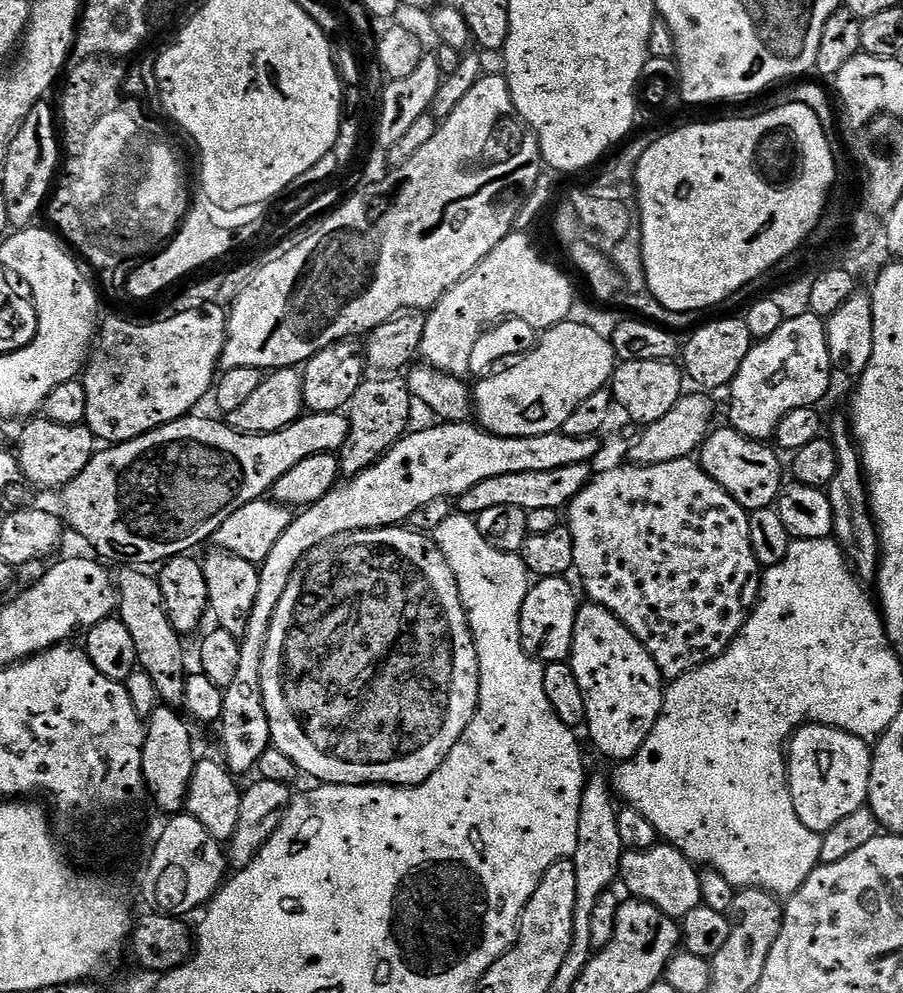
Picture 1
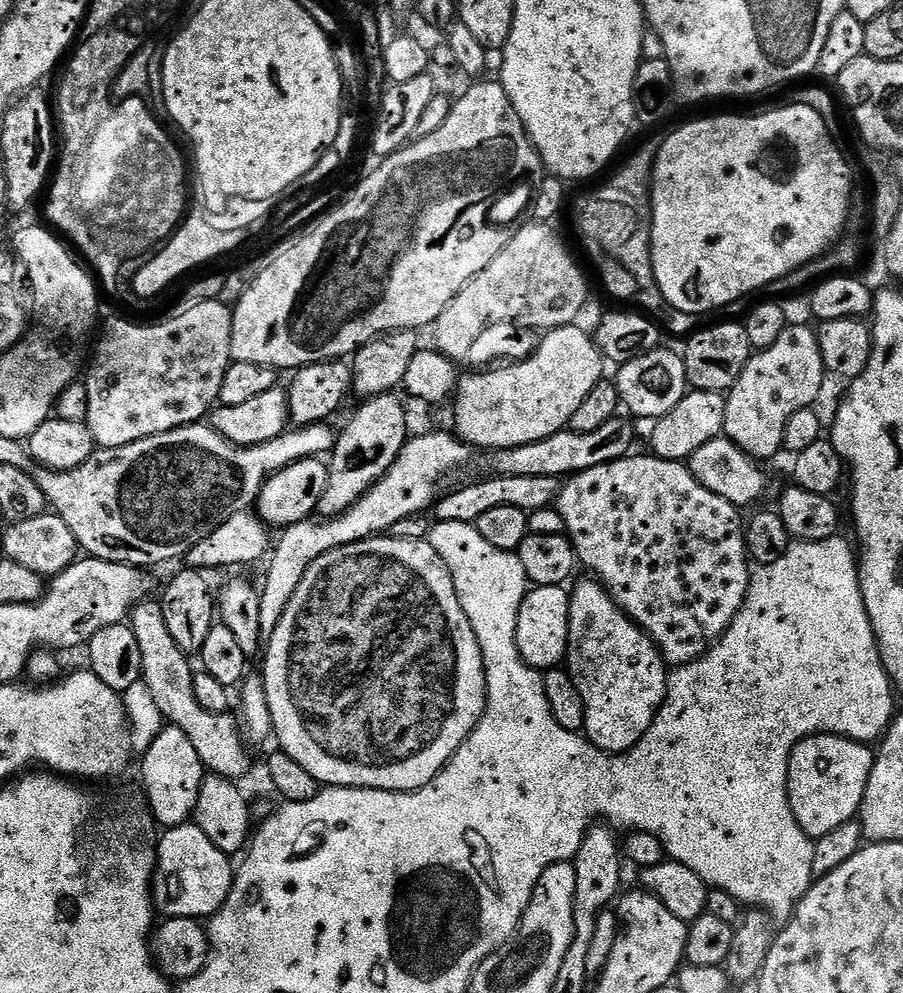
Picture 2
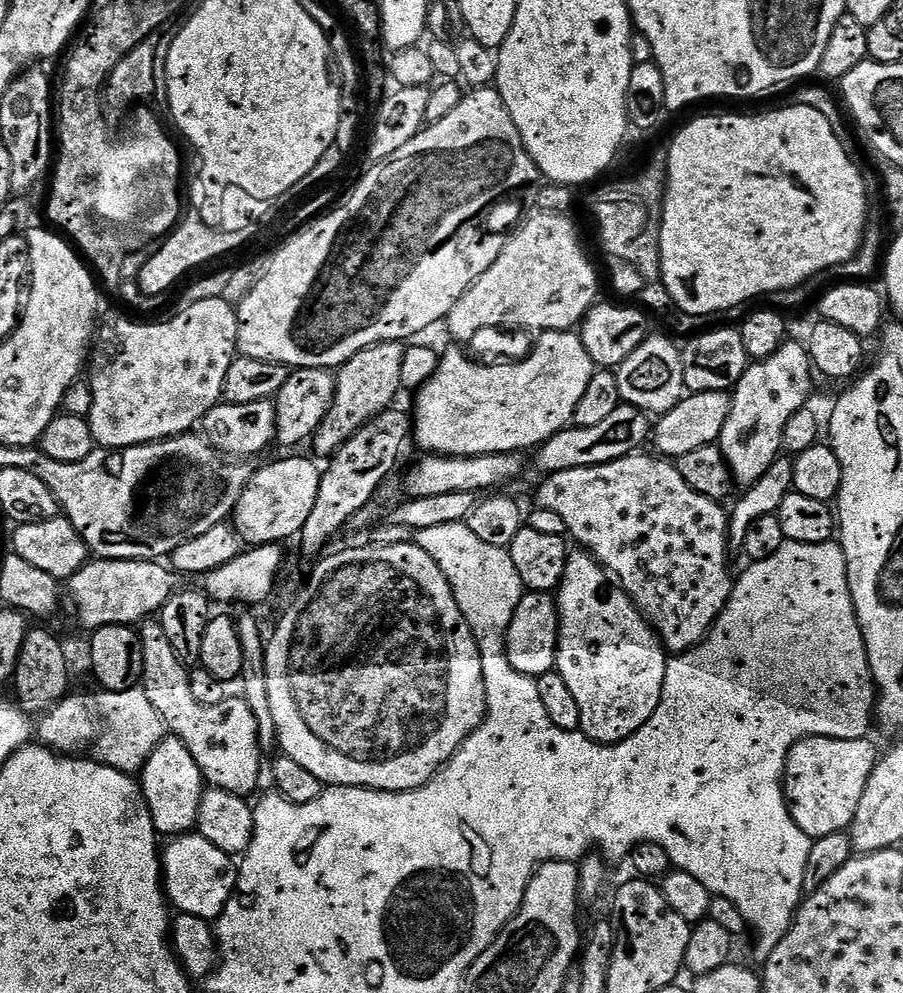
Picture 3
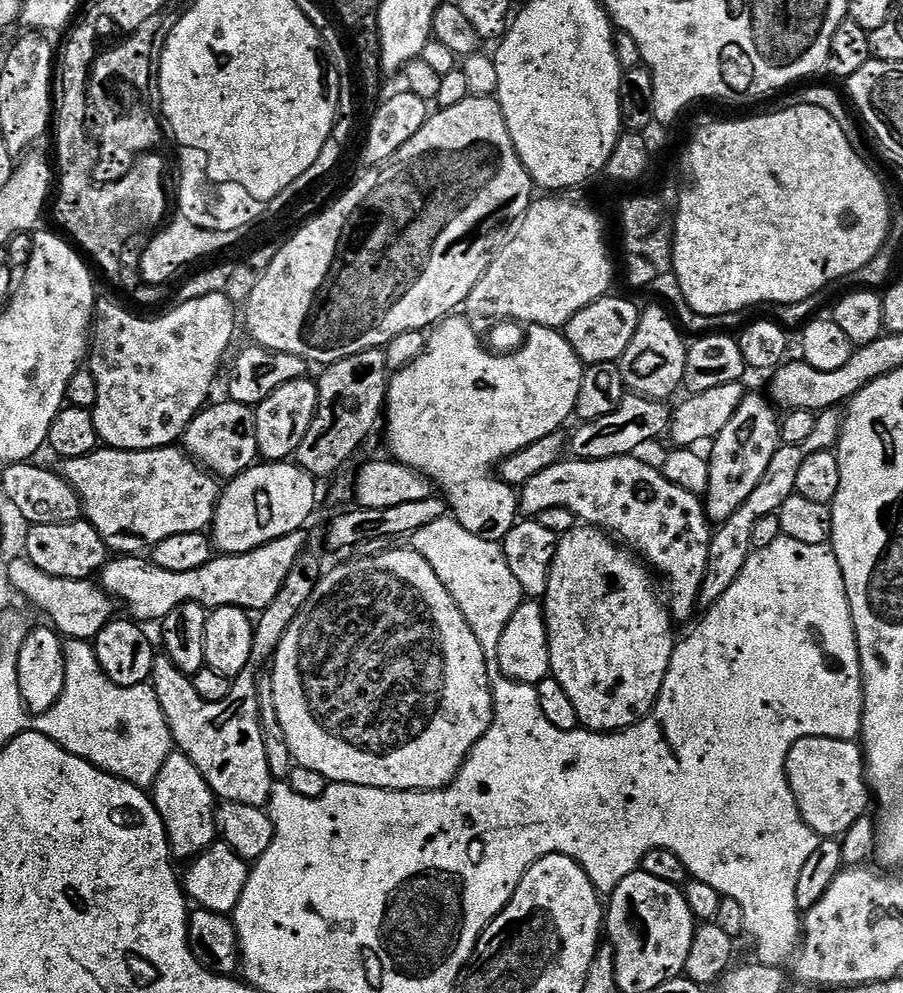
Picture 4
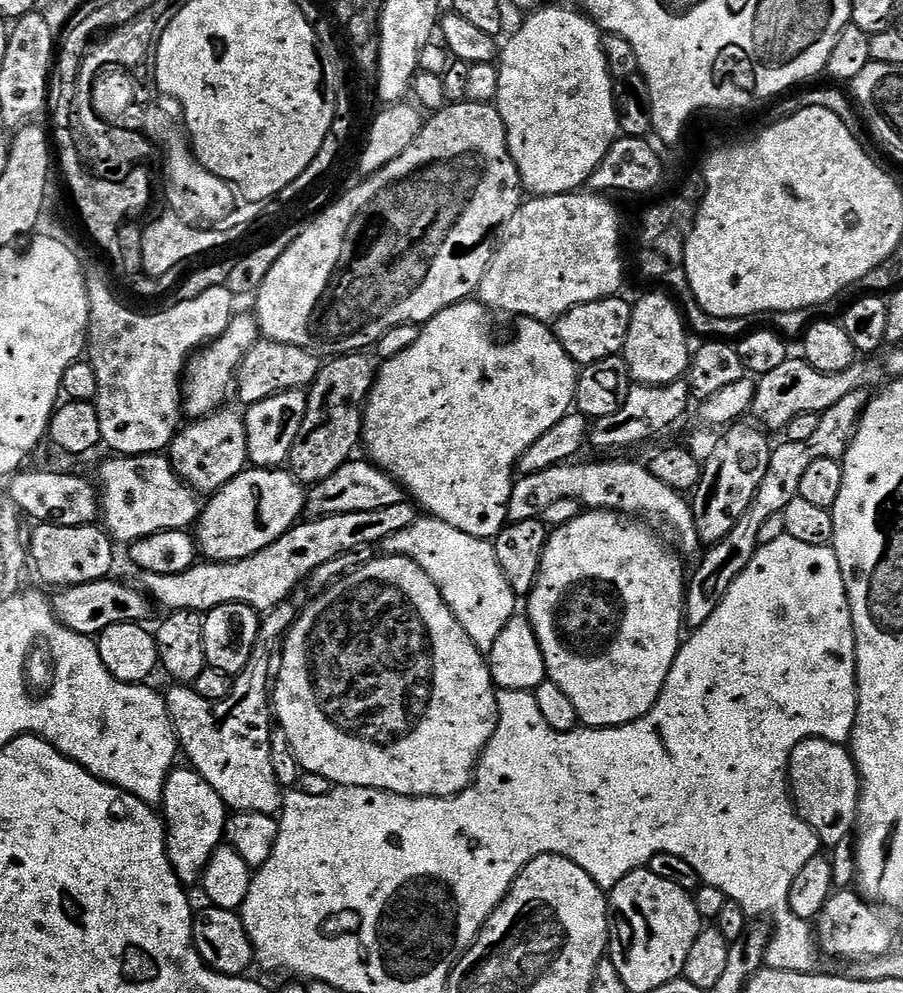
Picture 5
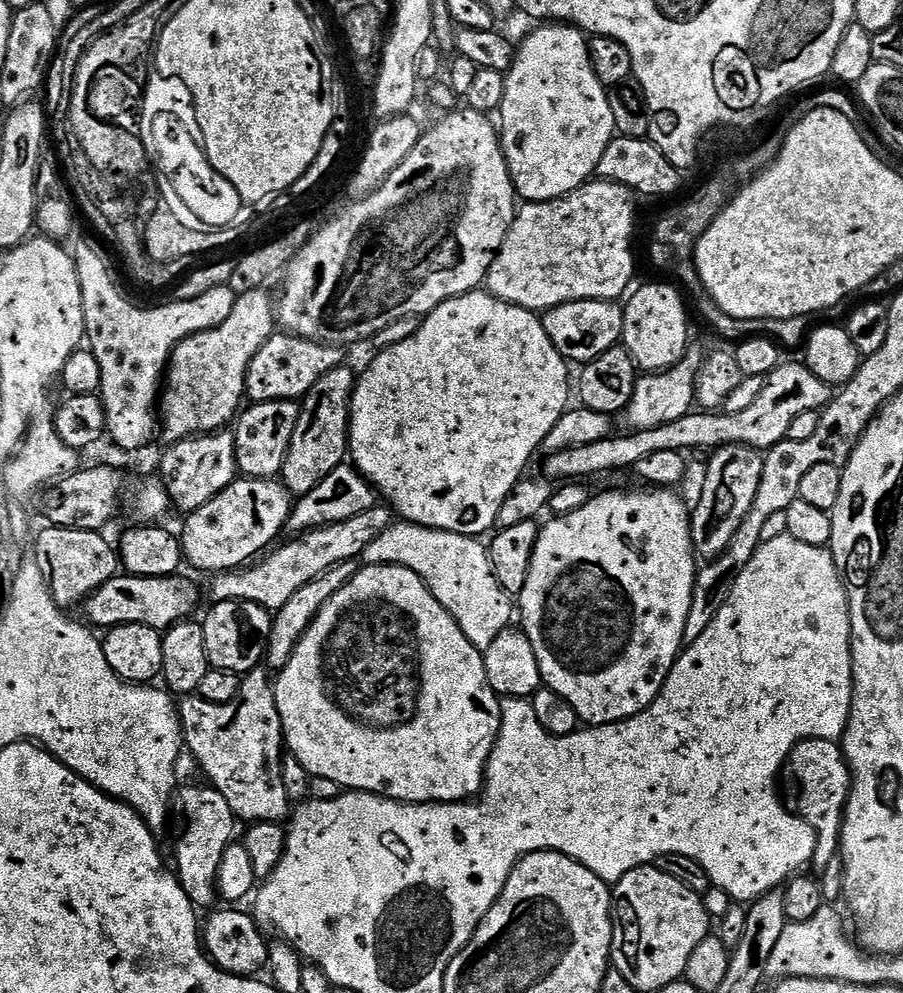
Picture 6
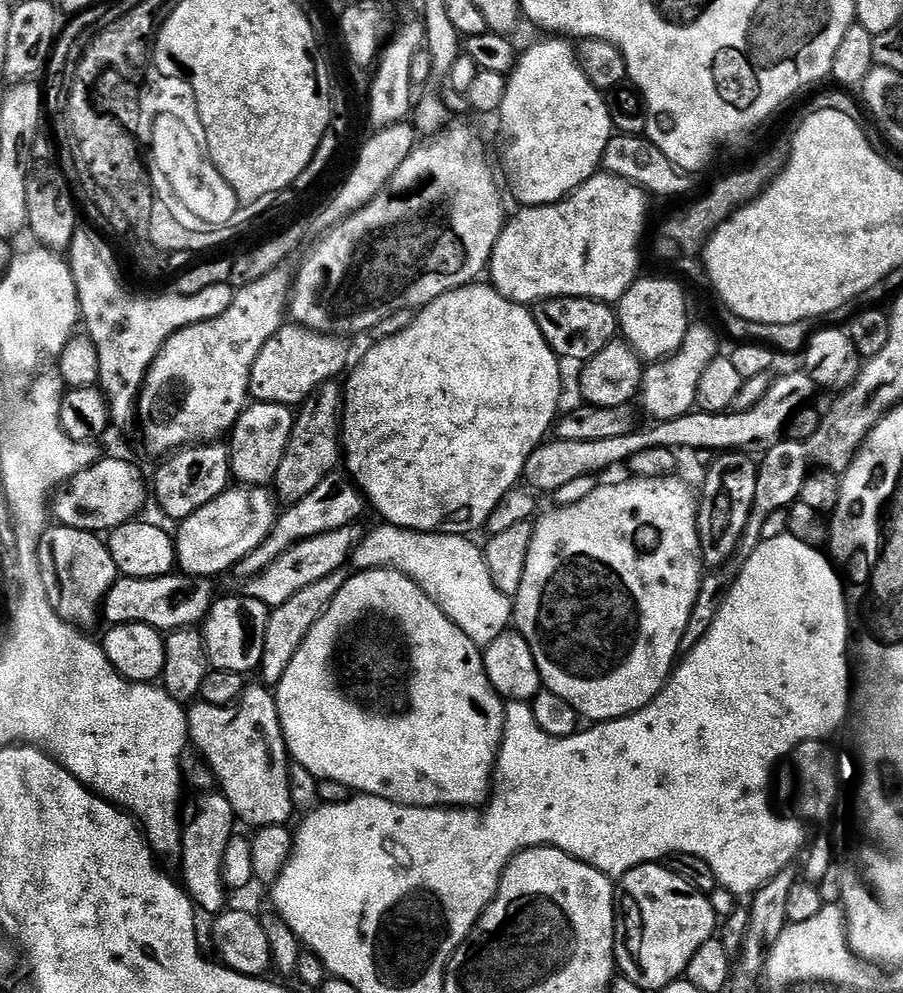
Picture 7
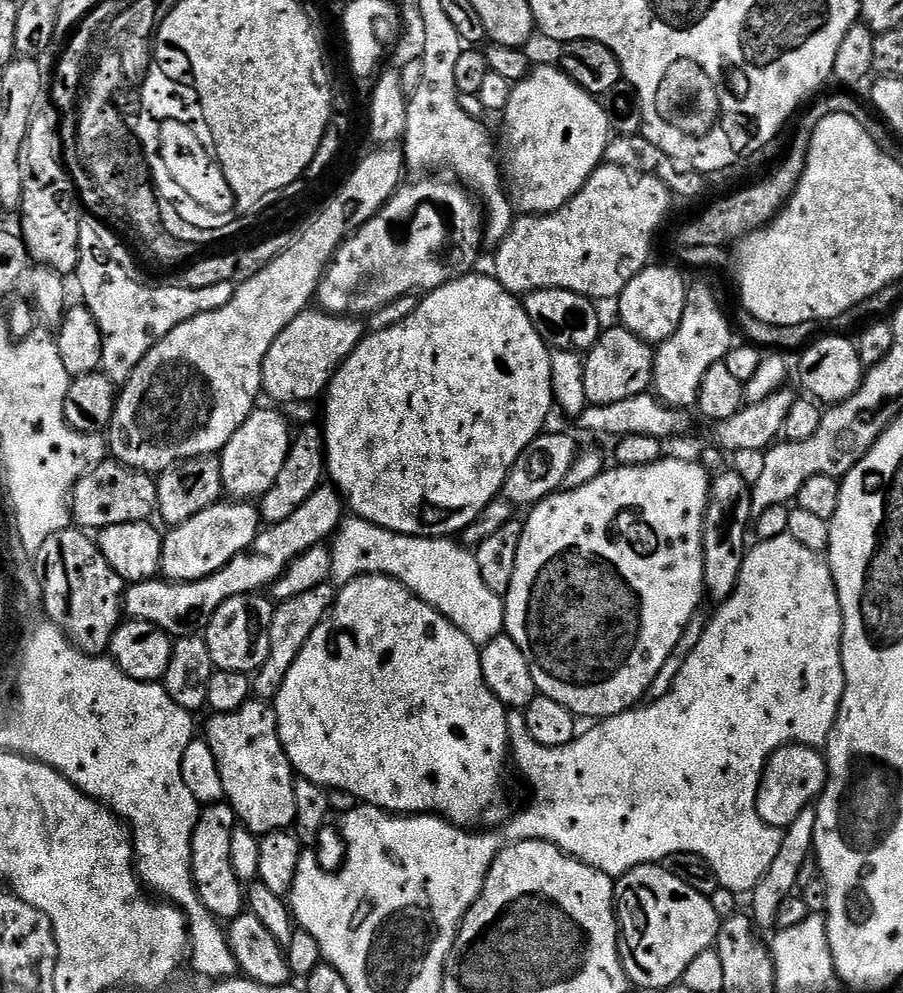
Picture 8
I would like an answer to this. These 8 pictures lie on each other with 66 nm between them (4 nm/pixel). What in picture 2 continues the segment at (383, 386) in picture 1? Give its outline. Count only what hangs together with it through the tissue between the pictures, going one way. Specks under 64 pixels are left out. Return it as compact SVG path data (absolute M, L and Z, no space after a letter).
M392 392L372 396L360 402L348 425L339 429L336 445L327 457L328 477L326 494L322 494L319 515L324 518L340 516L347 508L354 506L394 466L404 443L410 439L408 412L398 395Z

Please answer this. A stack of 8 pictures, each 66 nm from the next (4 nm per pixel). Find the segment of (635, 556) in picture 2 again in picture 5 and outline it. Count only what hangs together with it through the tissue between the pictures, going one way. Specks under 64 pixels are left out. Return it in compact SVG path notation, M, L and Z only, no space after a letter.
M604 460L601 464L576 463L580 462L555 464L546 470L538 470L538 474L520 476L512 485L508 507L509 521L517 524L534 520L543 517L543 512L550 511L552 504L560 504L563 500L577 500L584 504L580 506L588 510L619 512L632 518L643 518L648 522L661 520L666 527L676 531L676 540L681 548L679 551L685 557L695 557L701 551L702 545L698 530L694 526L692 505L686 499L685 493L674 491L666 486L666 482L658 482L658 478L654 478L654 474L643 463L631 464L628 460Z

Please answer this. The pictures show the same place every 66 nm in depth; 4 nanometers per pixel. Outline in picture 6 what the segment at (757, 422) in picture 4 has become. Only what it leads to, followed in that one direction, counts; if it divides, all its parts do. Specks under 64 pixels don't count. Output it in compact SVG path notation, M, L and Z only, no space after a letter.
M727 444L725 448L717 448L711 453L712 461L704 472L704 485L700 488L700 497L696 500L696 508L691 509L692 546L699 559L707 562L716 560L734 542L734 534L738 534L738 526L750 514L750 506L754 506L754 494L758 494L758 482L762 482L762 466L765 453L758 448L746 444Z

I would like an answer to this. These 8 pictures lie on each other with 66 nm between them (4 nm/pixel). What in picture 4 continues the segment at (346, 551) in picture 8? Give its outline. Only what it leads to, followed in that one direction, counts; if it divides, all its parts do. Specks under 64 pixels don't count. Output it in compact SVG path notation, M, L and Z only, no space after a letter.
M455 518L435 520L430 526L412 533L410 546L422 554L430 566L434 566L434 574L438 574L438 578L442 578L442 586L450 590L485 656L495 657L502 630L506 630L510 614L514 614L522 603L520 587L506 562L503 547L497 541L470 534L470 530L466 530Z

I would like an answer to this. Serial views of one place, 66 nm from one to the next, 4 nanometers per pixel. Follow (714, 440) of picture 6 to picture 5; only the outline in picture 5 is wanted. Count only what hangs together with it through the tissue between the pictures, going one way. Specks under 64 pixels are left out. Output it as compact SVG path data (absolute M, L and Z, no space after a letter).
M789 358L782 362L782 366L777 366L770 370L770 374L756 380L756 396L750 412L769 433L775 434L779 428L780 431L787 429L788 424L798 418L798 414L830 410L830 406L846 398L846 394L861 391L871 376L871 366L863 362L851 364L844 372L820 372L803 358Z

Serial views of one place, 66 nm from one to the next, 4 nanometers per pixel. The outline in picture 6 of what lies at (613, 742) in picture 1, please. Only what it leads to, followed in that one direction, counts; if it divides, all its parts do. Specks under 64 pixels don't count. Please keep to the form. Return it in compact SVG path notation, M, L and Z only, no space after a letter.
M653 487L644 491L648 492L604 492L601 496L586 501L581 508L576 508L565 516L554 517L548 525L545 523L534 546L526 586L522 586L518 597L518 624L526 638L530 638L530 646L534 646L534 658L538 658L543 687L554 690L554 694L562 694L562 698L574 706L581 721L588 726L616 724L619 720L629 720L639 712L645 712L663 690L666 678L676 664L684 644L686 614L690 614L698 571L698 553L692 546L690 508L675 496L675 491L667 488Z

